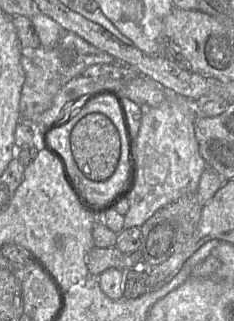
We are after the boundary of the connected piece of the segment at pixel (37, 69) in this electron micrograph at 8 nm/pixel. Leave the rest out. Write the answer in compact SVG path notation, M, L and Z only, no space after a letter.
M64 32L58 44L52 49L40 46L33 50L22 50L21 65L25 80L20 98L20 120L36 120L51 106L55 95L69 80L95 64L124 63L72 32Z

